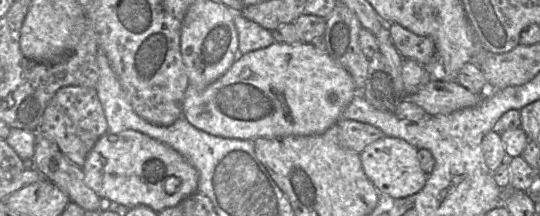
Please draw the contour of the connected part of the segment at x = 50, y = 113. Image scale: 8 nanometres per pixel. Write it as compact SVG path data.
M82 86L60 88L48 103L38 131L54 141L68 160L82 169L96 142L108 131L96 89Z

